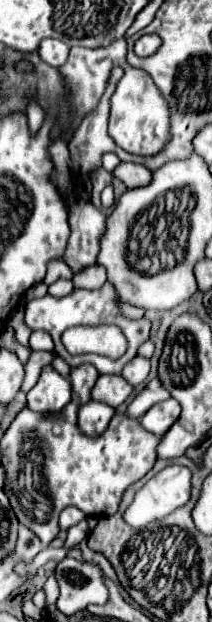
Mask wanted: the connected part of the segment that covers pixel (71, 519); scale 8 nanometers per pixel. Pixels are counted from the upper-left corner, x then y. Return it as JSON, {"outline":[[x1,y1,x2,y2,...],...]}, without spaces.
{"outline":[[67,506,67,508,61,512,59,526,61,526,63,530,67,530,67,528,75,526,75,524,77,524,77,522,81,522,81,520,85,520,85,514,83,514,77,506]]}

